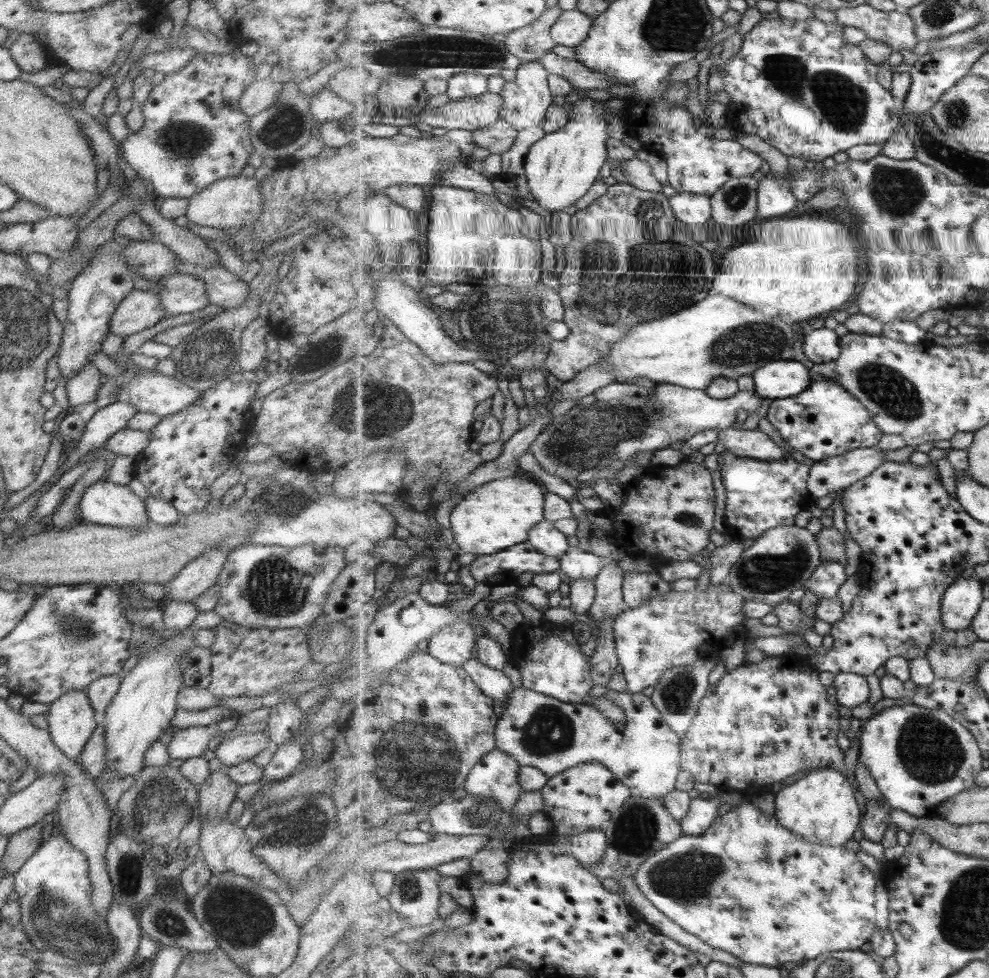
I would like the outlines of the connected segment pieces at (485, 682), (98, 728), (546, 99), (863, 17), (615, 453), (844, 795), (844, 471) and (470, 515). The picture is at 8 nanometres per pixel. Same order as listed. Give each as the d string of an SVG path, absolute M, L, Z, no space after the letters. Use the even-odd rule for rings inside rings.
M469 659L462 668L487 696L501 702L502 706L510 701L514 688L505 672L489 668L479 659Z
M97 723L93 732L89 735L89 740L85 742L85 746L77 758L77 764L79 764L81 770L85 771L88 774L88 777L94 780L97 780L107 763L103 737L103 725Z
M541 62L525 63L516 70L515 81L505 82L501 90L504 98L504 108L501 111L502 120L509 121L509 124L517 128L518 132L518 138L513 144L513 148L509 152L503 152L502 174L509 176L509 181L516 185L520 196L530 201L533 201L534 198L526 174L527 153L531 151L535 144L547 136L545 129L543 129L543 122L545 122L548 108L554 104L554 94L551 92L548 81L549 75L547 68Z
M867 3L837 9L835 15L842 25L864 30L869 39L881 41L894 48L896 52L903 48L913 50L913 46L917 46L919 41L917 24L908 12L883 12Z
M659 384L650 396L634 396L627 400L596 402L593 406L575 404L563 416L554 418L530 452L549 474L562 479L577 478L589 468L602 468L621 460L628 464L631 458L643 451L658 451L670 444L685 442L697 432L716 429L722 431L738 424L737 412L757 412L763 400L756 391L739 391L731 398L716 399L704 390L683 388L677 384Z
M814 769L792 785L781 788L776 794L775 817L785 828L805 840L823 846L844 846L860 828L861 806L855 798L853 786L837 769Z
M877 447L858 448L841 456L812 463L808 480L809 492L817 499L849 488L886 461L884 452Z
M518 477L499 478L469 491L451 510L450 524L453 540L463 552L489 555L507 550L528 540L530 530L545 519L547 491L540 483Z

